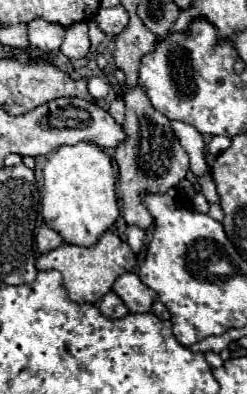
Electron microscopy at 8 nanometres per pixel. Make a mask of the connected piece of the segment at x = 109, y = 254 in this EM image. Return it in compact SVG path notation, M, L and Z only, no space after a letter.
M106 232L96 246L92 248L80 248L80 246L70 246L70 244L62 244L60 248L42 254L36 260L36 268L38 270L58 270L62 274L64 286L70 294L70 298L78 304L82 302L90 302L96 304L102 300L104 294L108 294L112 290L112 284L118 276L134 270L136 266L136 256L130 250L130 246L126 242L122 242L116 234Z

